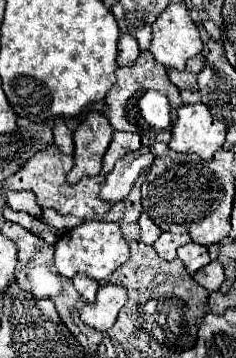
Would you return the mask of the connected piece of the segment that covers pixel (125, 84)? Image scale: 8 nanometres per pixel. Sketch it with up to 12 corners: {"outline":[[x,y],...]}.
{"outline":[[141,53],[133,67],[117,69],[105,97],[113,129],[147,135],[137,101],[161,91],[181,107],[167,69]]}

